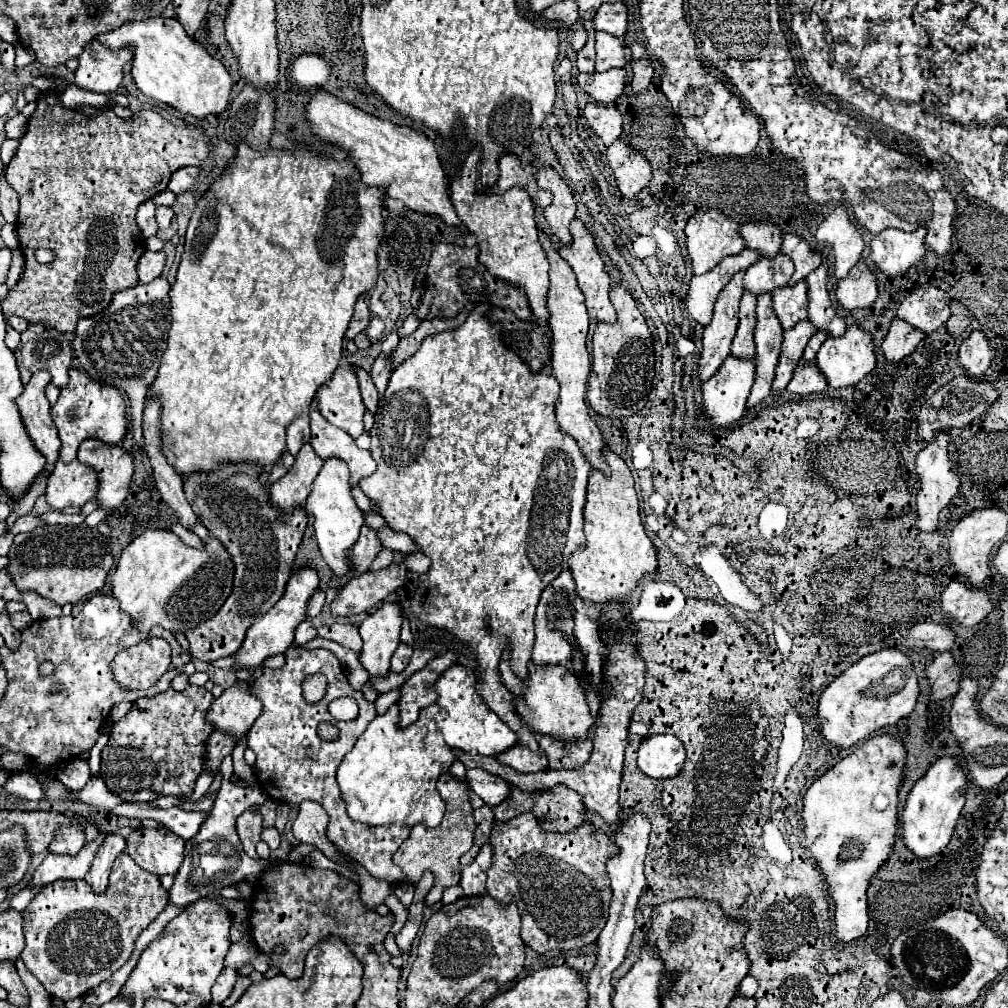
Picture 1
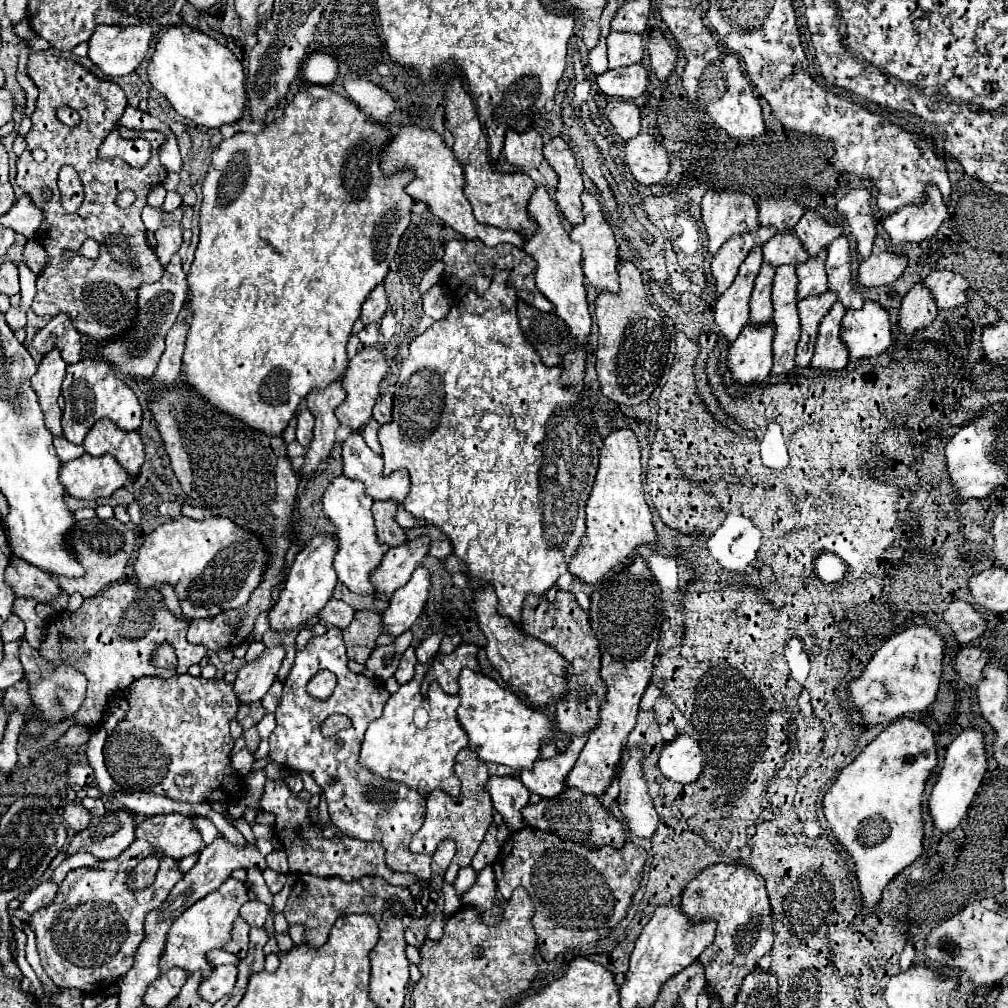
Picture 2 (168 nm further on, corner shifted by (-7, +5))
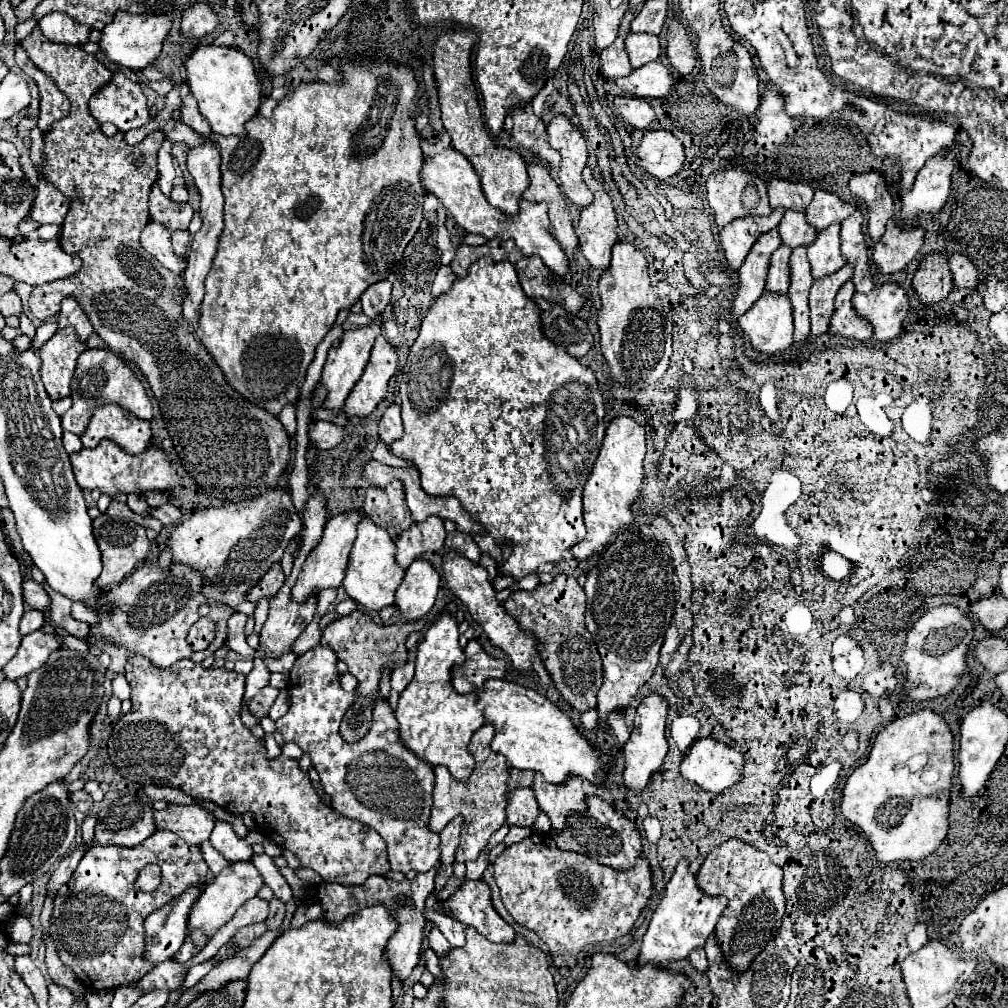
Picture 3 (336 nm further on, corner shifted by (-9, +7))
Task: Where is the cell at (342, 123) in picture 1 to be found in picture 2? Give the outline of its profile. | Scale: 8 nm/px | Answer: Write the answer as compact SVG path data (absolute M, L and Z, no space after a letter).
M402 125L400 131L396 135L392 135L380 149L380 165L386 175L394 175L404 169L414 171L414 181L406 187L406 193L410 197L414 197L414 201L426 203L436 217L440 217L444 223L448 223L454 231L458 231L466 239L480 239L490 247L494 247L498 243L512 243L520 249L524 247L520 233L502 231L502 229L496 229L490 225L480 225L474 219L472 207L462 193L462 189L464 189L462 167L456 161L452 149L446 147L446 143L442 141L442 137L436 131L420 129L416 125Z

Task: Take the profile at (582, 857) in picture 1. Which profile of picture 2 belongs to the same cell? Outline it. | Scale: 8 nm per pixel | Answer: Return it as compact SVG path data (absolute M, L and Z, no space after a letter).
M524 827L508 837L492 867L496 887L504 899L508 899L516 887L524 887L534 899L536 911L532 927L540 955L552 961L566 949L606 937L610 929L626 917L632 895L640 885L644 863L646 851L632 841L626 841L622 849L586 847L562 841L552 833Z

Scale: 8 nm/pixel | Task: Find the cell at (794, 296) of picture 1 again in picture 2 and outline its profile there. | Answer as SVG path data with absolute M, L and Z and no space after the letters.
M826 249L822 253L818 253L818 257L808 259L802 265L796 265L796 277L798 277L796 299L798 301L802 301L806 297L818 297L818 295L826 293L828 281L826 281L824 261L826 261Z

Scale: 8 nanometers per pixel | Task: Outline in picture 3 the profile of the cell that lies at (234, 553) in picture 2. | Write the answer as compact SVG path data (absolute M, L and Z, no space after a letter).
M276 487L264 495L258 495L256 499L246 499L244 503L228 503L222 507L208 507L204 511L198 511L190 517L186 517L170 535L168 545L174 553L174 563L186 563L198 571L204 573L204 595L208 601L222 601L248 617L254 617L254 603L246 601L246 591L254 587L260 577L270 569L272 563L280 561L284 555L284 549L288 547L290 539L296 537L302 529L300 515L292 503L292 495L288 487Z

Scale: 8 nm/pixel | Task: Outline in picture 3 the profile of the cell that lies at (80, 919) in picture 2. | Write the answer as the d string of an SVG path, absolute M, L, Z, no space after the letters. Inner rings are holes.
M156 831L136 847L94 845L78 863L76 875L60 887L54 901L50 935L60 961L92 991L116 989L114 985L142 979L154 967L144 959L144 919L190 887L204 885L206 879L208 865L200 847L184 843L172 831ZM148 863L160 865L162 885L152 893L142 893L136 891L134 883L140 869Z

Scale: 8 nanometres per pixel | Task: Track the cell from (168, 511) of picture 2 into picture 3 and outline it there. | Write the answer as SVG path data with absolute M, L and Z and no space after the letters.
M130 493L128 499L126 499L126 503L128 503L128 507L130 507L134 513L138 513L138 515L142 515L142 517L150 517L150 507L148 507L148 503L146 503L146 499L144 499L142 495Z

